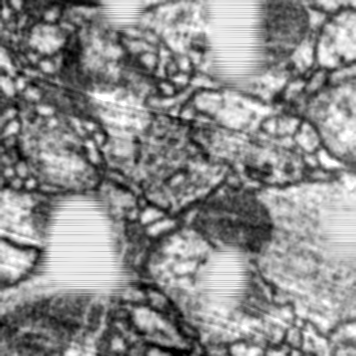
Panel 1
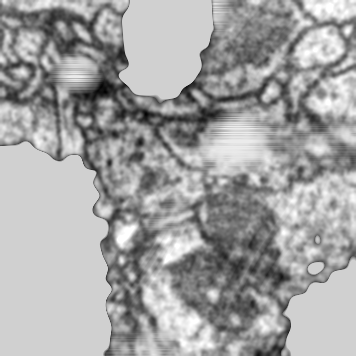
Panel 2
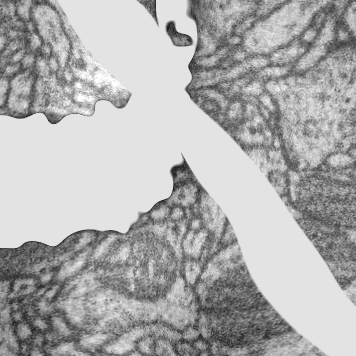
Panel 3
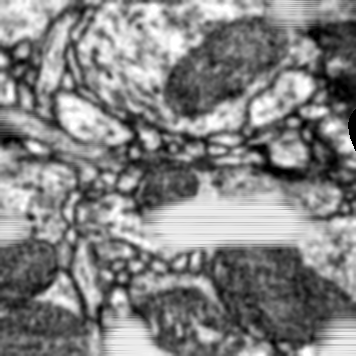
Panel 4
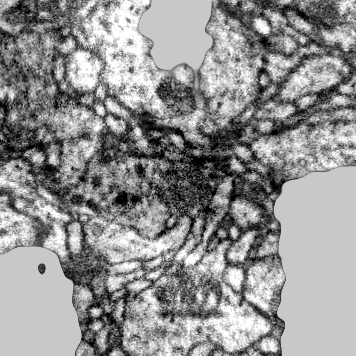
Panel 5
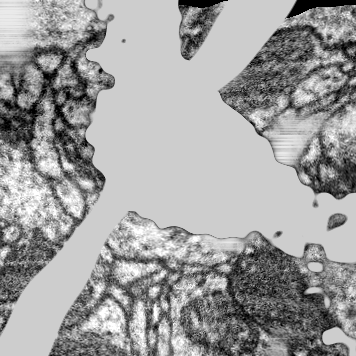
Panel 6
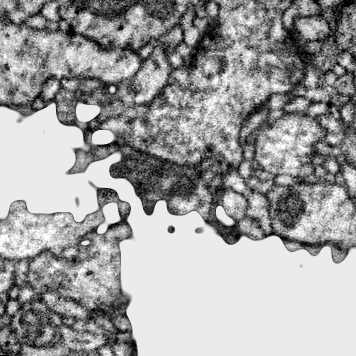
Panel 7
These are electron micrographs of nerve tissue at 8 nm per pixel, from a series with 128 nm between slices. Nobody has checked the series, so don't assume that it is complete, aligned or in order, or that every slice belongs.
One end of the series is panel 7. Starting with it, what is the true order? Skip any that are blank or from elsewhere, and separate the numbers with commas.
7, 1, 2, 6, 4, 3, 5

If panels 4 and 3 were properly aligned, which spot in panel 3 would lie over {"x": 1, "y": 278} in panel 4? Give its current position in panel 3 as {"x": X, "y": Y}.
{"x": 345, "y": 202}

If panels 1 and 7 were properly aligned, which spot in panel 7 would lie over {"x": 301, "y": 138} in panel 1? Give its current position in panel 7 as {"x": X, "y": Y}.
{"x": 55, "y": 82}

